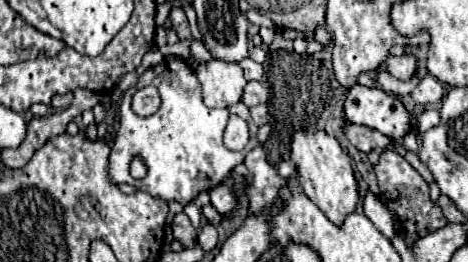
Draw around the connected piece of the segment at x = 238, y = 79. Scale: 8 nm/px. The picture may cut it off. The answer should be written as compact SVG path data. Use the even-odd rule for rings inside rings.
M211 59L199 63L195 75L203 87L203 101L207 107L229 107L241 101L245 87L243 69L237 63Z

